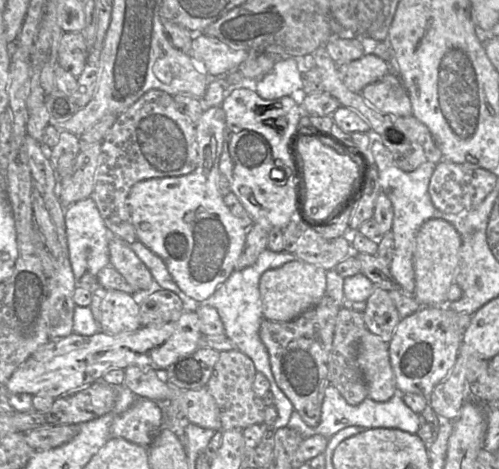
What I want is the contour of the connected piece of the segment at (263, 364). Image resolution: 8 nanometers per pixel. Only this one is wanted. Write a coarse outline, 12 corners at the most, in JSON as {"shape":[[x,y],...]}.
{"shape":[[266,248],[233,271],[211,296],[225,335],[270,383],[274,430],[295,413],[277,385],[259,336],[264,319],[259,281],[296,259]]}

